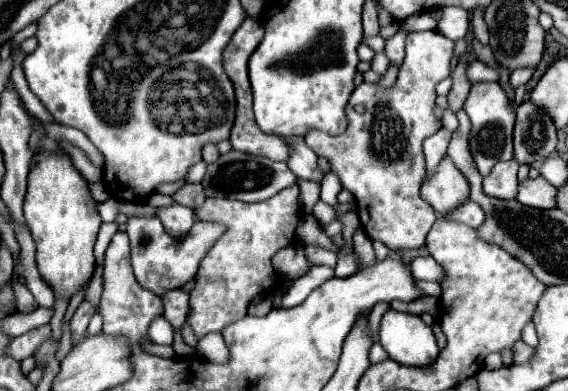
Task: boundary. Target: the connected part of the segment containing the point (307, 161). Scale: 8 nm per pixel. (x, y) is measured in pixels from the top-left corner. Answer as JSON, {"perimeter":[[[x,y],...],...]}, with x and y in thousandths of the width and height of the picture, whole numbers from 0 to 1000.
{"perimeter":[[[516,348],[516,353],[505,353],[512,363],[512,399],[505,409],[512,440],[523,450],[523,455],[533,455],[533,460],[548,460],[548,465],[565,465],[569,460],[569,440],[562,435],[558,425],[558,394],[537,373],[533,353],[526,348]]]}

